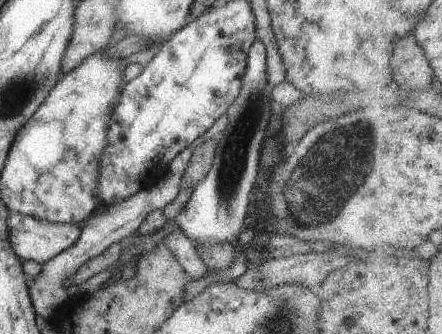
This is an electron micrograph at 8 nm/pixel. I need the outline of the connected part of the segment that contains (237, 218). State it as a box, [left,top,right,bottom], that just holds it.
[174,39,275,246]

